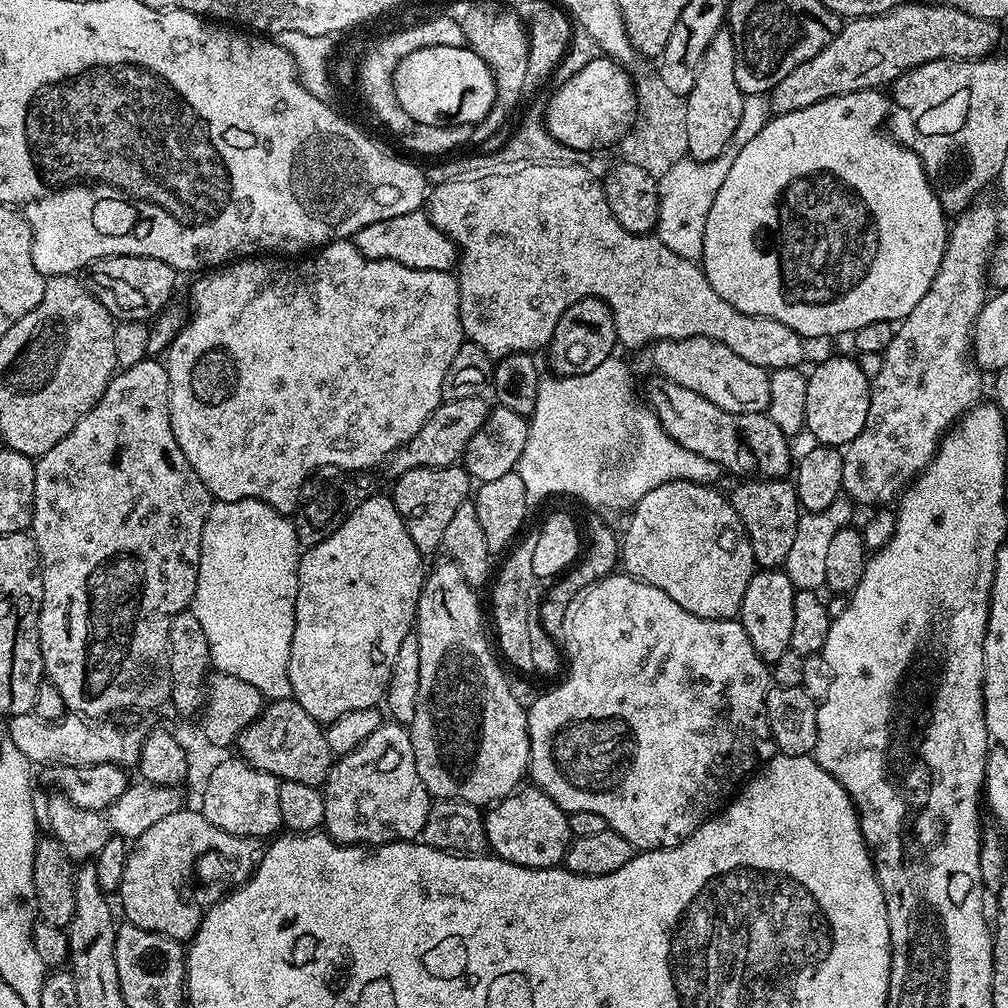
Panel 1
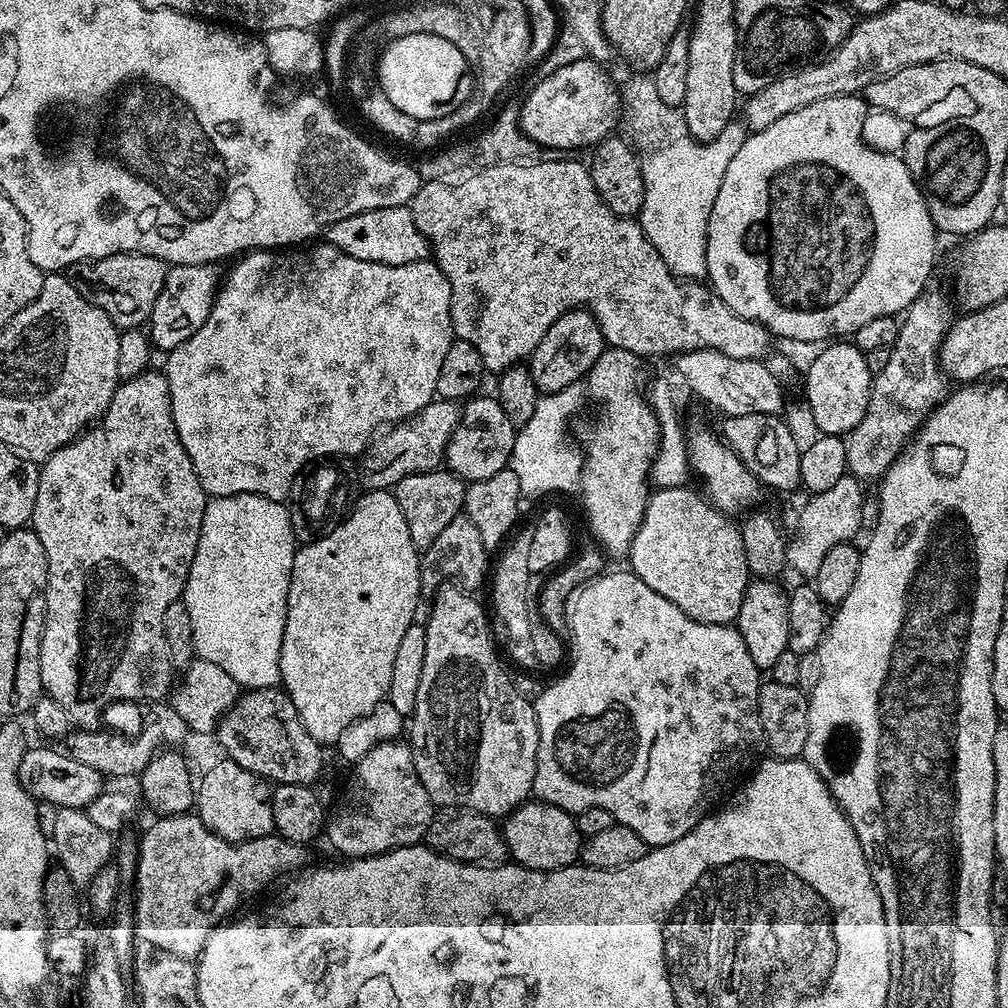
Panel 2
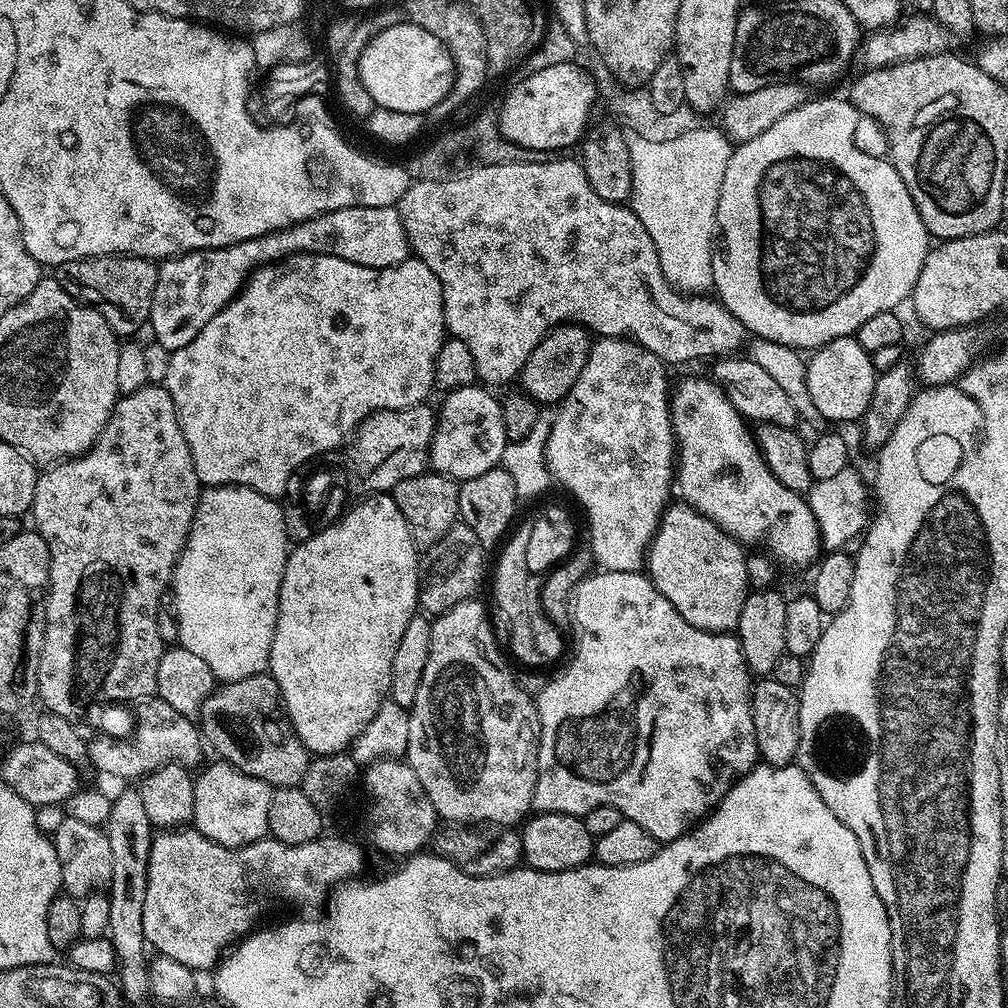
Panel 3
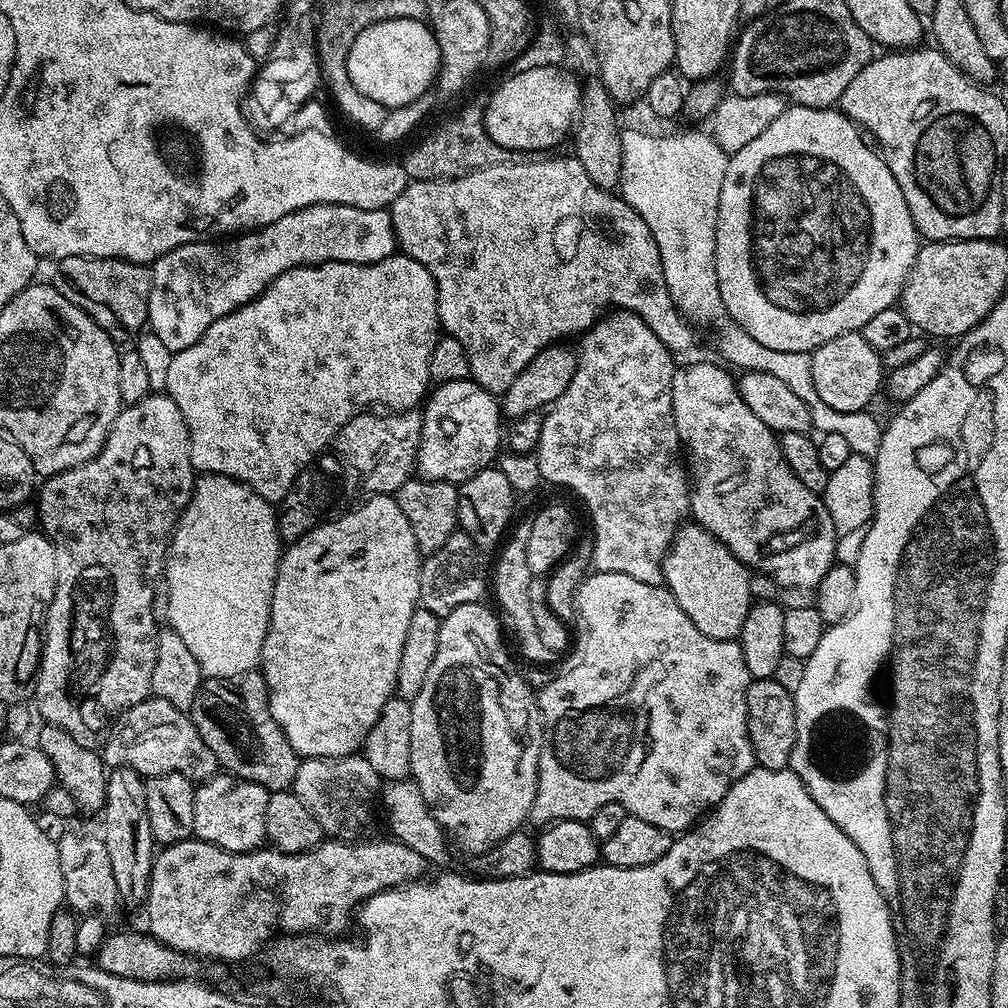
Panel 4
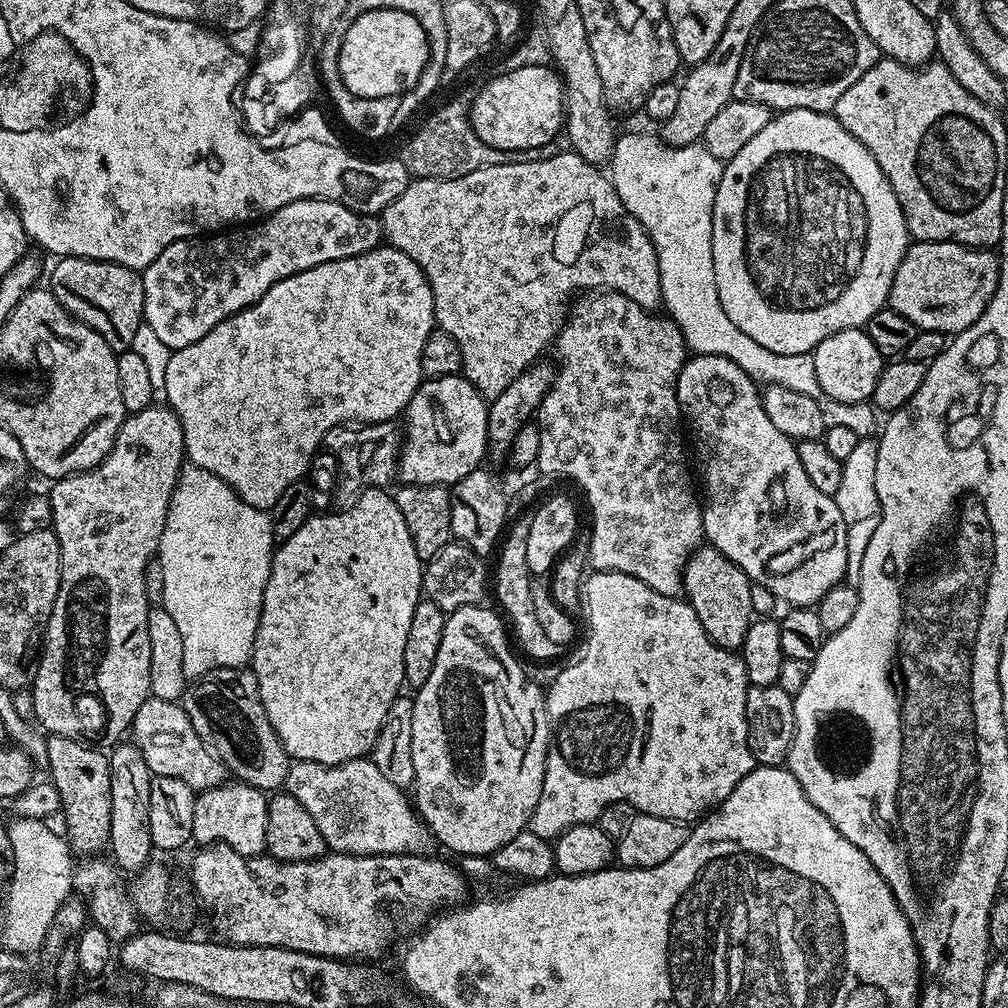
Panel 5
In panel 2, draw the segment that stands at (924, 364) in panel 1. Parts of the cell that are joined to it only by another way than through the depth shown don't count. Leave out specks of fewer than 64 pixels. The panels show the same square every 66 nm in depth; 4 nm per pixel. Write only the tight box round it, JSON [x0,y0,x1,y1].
[844,291,954,482]

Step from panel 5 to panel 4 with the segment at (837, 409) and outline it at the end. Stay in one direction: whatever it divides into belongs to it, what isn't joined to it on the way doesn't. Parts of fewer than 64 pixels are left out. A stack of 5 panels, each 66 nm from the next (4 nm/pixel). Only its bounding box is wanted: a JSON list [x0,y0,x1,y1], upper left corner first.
[726,328,882,458]

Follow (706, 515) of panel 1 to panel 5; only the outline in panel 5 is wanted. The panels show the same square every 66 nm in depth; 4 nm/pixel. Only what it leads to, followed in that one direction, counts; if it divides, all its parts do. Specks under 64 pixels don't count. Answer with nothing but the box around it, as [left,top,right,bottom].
[682,546,754,650]

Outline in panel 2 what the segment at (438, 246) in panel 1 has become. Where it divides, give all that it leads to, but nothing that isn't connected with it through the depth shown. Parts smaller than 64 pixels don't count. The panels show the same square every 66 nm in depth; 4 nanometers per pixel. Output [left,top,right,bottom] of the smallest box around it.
[326,206,430,266]

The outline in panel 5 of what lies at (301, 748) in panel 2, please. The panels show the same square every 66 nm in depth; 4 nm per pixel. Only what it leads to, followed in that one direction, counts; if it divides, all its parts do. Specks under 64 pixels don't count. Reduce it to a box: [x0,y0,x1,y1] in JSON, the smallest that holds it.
[182,667,290,790]

